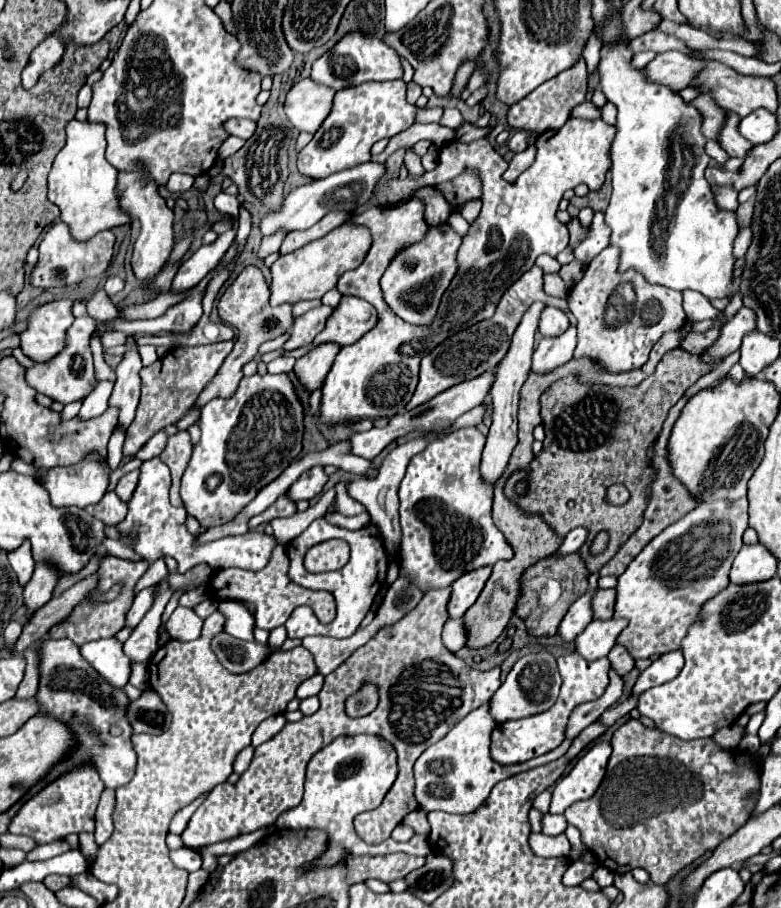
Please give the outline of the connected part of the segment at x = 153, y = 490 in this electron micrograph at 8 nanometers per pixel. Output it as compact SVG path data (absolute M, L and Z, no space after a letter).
M151 458L143 462L141 466L141 476L139 476L139 486L129 502L129 514L127 518L117 526L123 534L121 542L129 548L135 550L141 558L145 558L149 564L163 556L171 556L177 560L177 572L185 574L197 564L209 564L213 570L223 570L223 568L245 568L245 570L261 570L269 558L275 544L275 538L269 534L257 534L257 532L247 532L243 536L227 536L215 542L207 544L195 544L195 536L187 530L185 526L185 510L175 508L169 502L169 488L171 488L171 474L169 468L159 460Z

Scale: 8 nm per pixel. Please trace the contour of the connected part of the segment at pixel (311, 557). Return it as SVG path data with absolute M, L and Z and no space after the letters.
M331 539L313 546L305 556L305 568L309 572L339 570L349 560L349 544L341 539Z

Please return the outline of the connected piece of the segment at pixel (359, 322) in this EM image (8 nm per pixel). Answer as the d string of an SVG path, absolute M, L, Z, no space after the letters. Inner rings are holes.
M343 296L339 308L333 310L323 332L317 334L315 342L293 352L283 352L283 356L301 358L301 354L307 354L311 348L319 344L327 344L327 342L333 342L337 346L349 346L357 342L363 334L367 334L375 324L377 324L377 312L367 300Z

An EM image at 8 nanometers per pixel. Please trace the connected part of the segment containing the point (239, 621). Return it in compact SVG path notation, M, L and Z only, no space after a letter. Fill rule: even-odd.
M219 602L219 610L225 614L227 622L225 622L225 632L229 632L235 638L245 638L245 640L253 640L253 626L255 620L253 616L245 610L243 604L239 602Z

